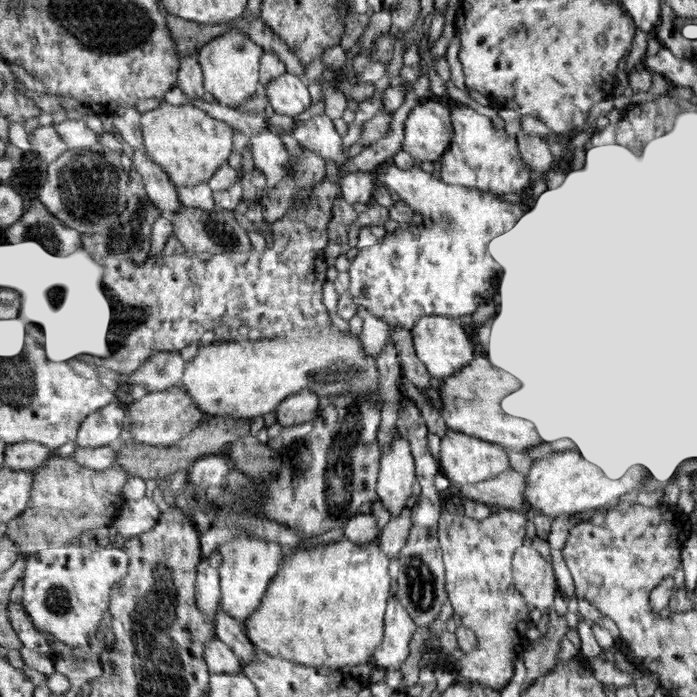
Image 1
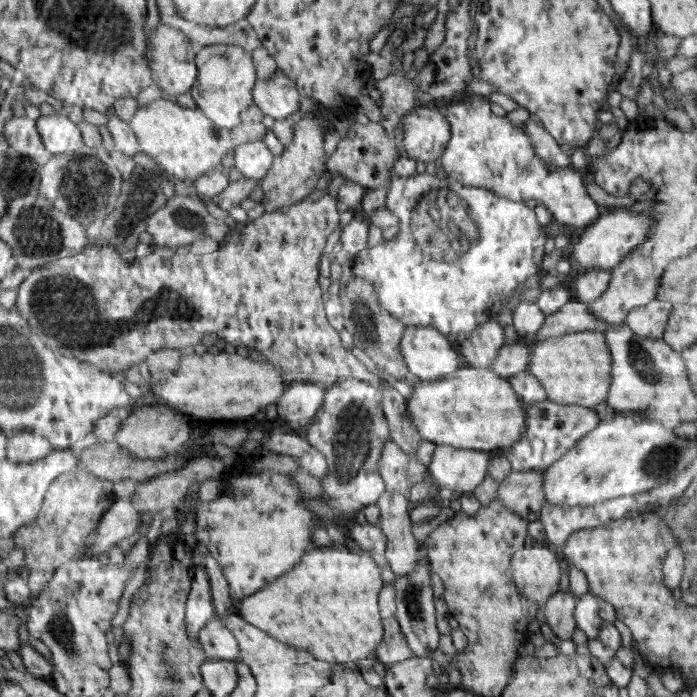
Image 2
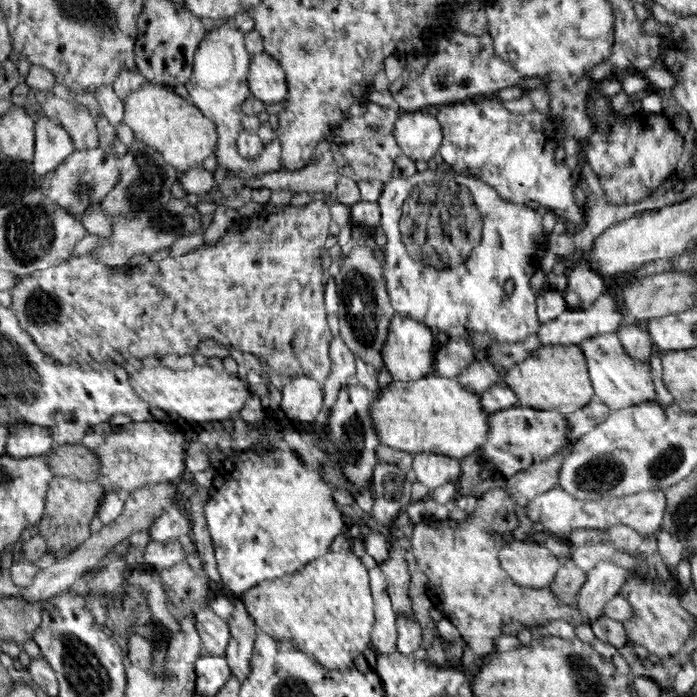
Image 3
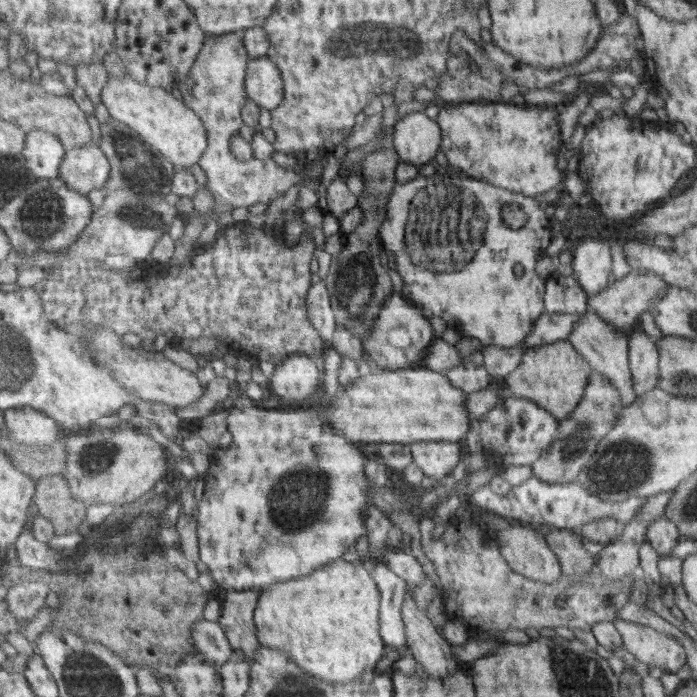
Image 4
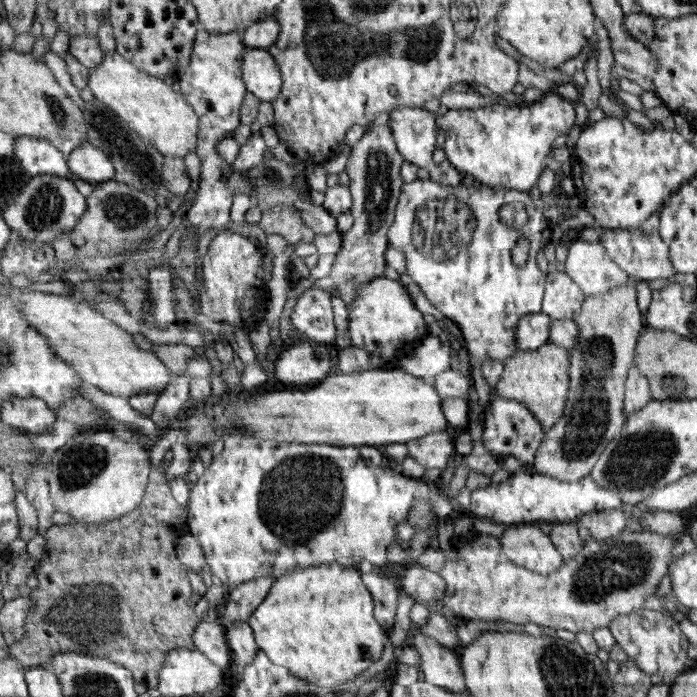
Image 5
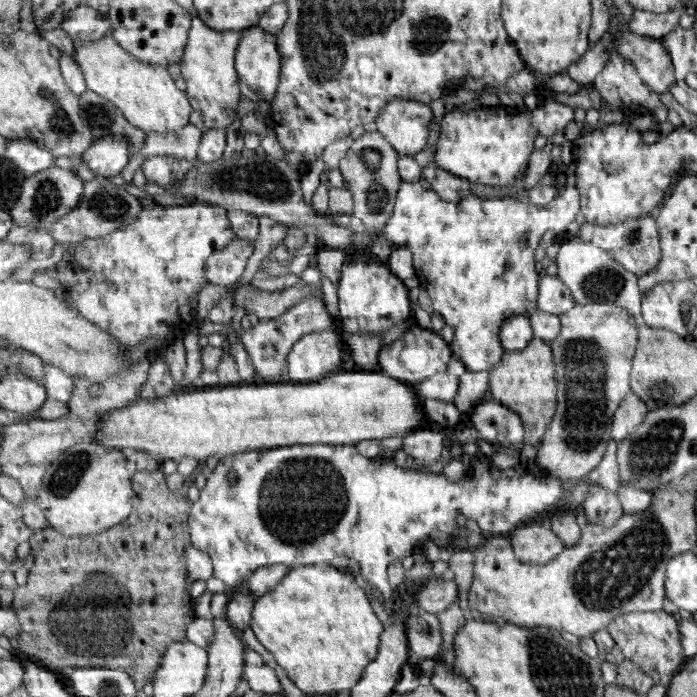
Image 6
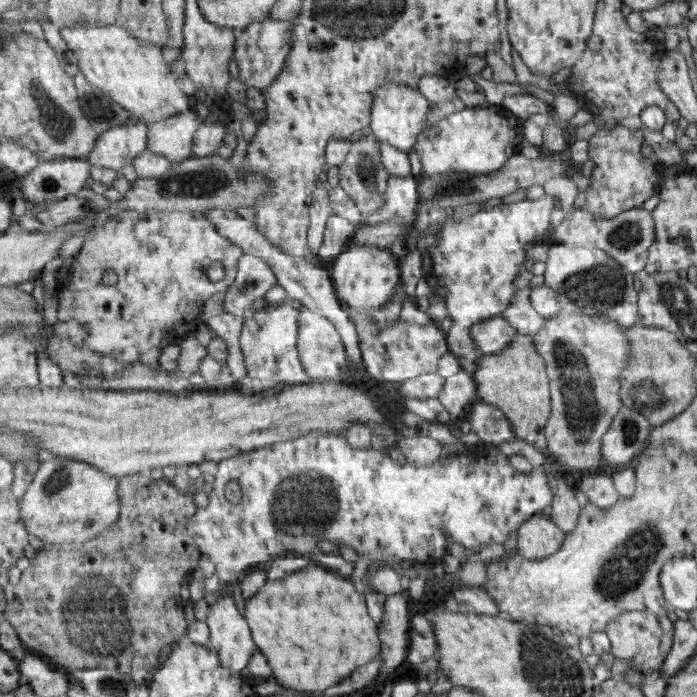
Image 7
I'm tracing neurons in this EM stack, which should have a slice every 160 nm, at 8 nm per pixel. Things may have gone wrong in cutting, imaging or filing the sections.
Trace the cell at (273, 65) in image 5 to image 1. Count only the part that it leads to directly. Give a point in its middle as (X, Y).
(290, 96)

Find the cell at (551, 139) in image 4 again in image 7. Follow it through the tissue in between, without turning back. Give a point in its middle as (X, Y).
(479, 141)

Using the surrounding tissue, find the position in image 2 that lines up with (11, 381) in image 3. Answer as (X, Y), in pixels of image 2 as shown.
(17, 375)

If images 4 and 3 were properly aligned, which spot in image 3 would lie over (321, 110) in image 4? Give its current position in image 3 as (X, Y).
(319, 103)

